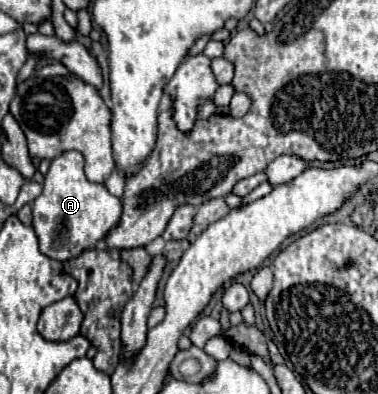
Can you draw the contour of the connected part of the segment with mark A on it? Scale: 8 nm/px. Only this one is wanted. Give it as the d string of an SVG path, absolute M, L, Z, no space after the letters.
M66 151L56 157L44 177L44 189L32 207L32 227L40 239L40 251L56 261L78 257L86 249L94 249L122 217L122 201L104 185L90 183L84 175L84 157L78 151Z

